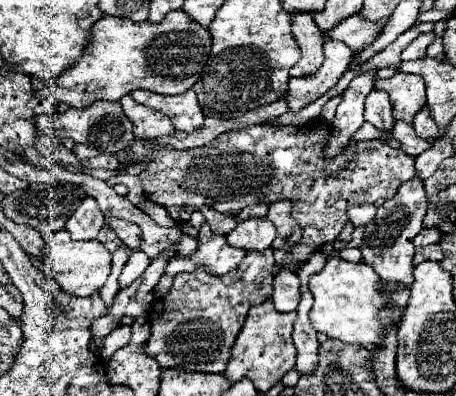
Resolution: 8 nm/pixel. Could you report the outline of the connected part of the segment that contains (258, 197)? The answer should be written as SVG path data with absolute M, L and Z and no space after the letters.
M313 122L313 126L307 128L295 128L295 126L283 126L275 128L269 124L259 124L251 128L243 128L237 132L227 132L223 136L217 136L215 142L201 146L201 148L189 148L189 150L175 150L167 146L155 146L151 156L135 156L127 148L127 158L131 158L131 164L121 162L121 166L145 166L145 170L139 174L145 198L163 206L169 216L175 222L187 222L189 216L199 210L201 206L213 206L219 212L241 212L241 208L255 204L255 202L277 202L277 200L293 200L293 218L303 226L307 232L305 238L297 246L293 246L291 254L297 262L305 262L317 248L321 248L327 242L333 242L341 228L347 222L347 208L351 206L363 206L363 204L379 204L397 192L397 186L415 174L415 158L407 156L403 150L395 150L387 146L381 140L369 140L369 142L349 142L349 146L343 150L343 154L335 158L323 158L323 148L329 138L329 128L321 122Z

